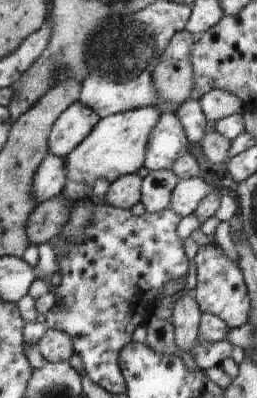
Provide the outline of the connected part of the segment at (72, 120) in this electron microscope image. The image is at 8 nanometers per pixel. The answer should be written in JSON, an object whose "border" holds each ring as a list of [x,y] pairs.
{"border":[[[77,101],[71,105],[72,108],[68,108],[64,116],[60,116],[60,124],[56,124],[56,128],[51,128],[52,154],[60,158],[70,154],[101,119],[98,113],[84,106],[82,102]]]}

